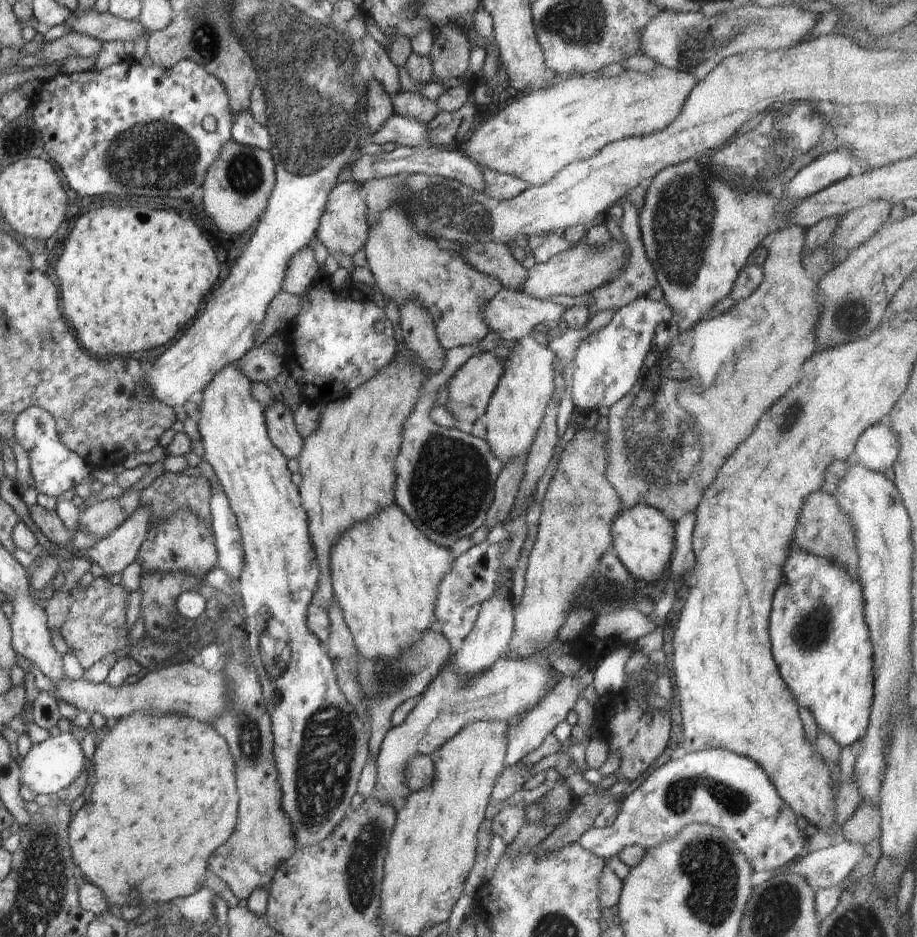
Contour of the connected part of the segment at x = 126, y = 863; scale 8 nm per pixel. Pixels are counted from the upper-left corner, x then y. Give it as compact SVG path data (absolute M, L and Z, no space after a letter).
M133 712L130 713L130 716L118 719L117 723L112 725L105 734L100 734L95 748L93 764L95 766L96 784L92 788L88 802L76 812L76 815L72 816L68 832L69 845L72 848L71 853L75 863L81 869L80 874L84 876L86 881L95 884L103 892L109 909L112 911L118 911L123 904L130 903L143 904L146 908L158 908L160 905L170 904L172 899L193 895L201 888L209 875L209 856L223 842L228 840L236 828L236 822L238 822L239 796L236 794L235 764L224 738L214 730L210 722L198 722L198 719L188 720L188 718L184 718L184 715L177 715L176 713L157 717L149 713Z

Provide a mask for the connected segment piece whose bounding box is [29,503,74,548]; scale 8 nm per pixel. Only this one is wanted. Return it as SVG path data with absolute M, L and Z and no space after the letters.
M36 503L29 508L30 516L36 523L36 526L42 531L42 534L63 548L64 544L70 544L72 548L73 534L66 530L64 523L60 520L58 513L52 509L47 510Z

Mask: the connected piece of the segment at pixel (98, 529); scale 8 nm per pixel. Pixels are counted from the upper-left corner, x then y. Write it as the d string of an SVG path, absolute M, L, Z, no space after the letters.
M118 498L94 503L79 513L79 528L85 526L95 536L107 537L127 518L125 508Z

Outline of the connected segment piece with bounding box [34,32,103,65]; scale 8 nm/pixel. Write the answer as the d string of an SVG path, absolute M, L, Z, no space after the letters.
M69 32L60 38L44 43L34 56L49 65L52 62L64 62L67 58L96 56L101 51L102 45L103 41L94 37Z

